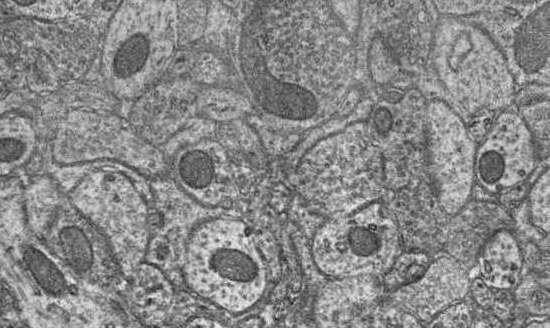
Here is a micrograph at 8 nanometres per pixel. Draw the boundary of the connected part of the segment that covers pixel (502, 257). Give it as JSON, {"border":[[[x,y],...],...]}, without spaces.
{"border":[[[505,229],[495,232],[478,256],[476,273],[493,290],[513,291],[524,272],[520,242],[515,234]]]}

